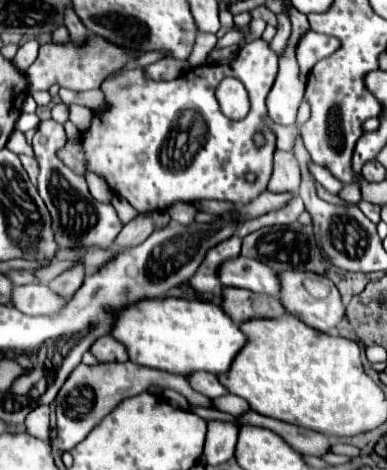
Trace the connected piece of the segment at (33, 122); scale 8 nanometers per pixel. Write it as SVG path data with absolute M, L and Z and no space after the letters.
M22 113L20 119L18 119L18 123L16 123L16 129L22 131L22 133L26 133L26 131L38 127L38 123L40 123L38 115L26 115L26 113Z

